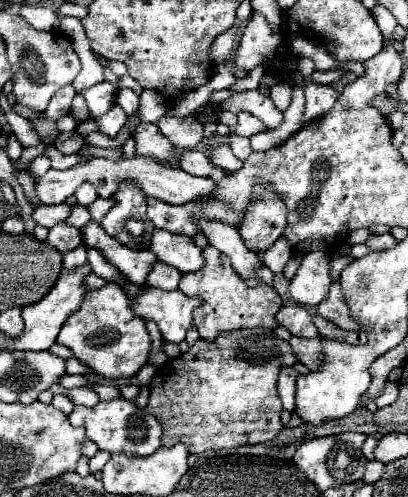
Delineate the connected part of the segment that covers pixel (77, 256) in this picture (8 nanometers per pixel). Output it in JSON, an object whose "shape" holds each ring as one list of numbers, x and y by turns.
{"shape":[[82,244,78,248,74,248,72,252,68,252,64,256,64,260,62,260,64,270,76,270,76,268,80,268,84,264,88,264,88,260,86,260,86,246,82,246]]}

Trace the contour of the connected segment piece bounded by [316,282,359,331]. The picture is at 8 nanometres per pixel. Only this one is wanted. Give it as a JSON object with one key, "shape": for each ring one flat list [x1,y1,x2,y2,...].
{"shape":[[338,282,332,284,326,300,316,306,316,312,328,320,332,320,336,326,340,326,343,330,358,331,359,326,356,320,350,318,349,308,346,308,344,300,342,300,342,294,338,290]]}

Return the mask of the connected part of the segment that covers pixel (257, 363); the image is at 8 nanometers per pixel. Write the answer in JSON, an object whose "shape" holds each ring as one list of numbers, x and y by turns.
{"shape":[[254,328,254,330,232,330,220,332,212,346,206,340,196,340,186,354,180,354,174,360,168,360,160,366,150,384,150,400,146,412,156,416,162,424,162,444,182,442,190,454,200,454,206,450,224,450,246,444,262,444,272,440,280,430,280,412,282,402,276,392,276,378,282,366,292,366,298,362,290,344,280,340,272,330]]}

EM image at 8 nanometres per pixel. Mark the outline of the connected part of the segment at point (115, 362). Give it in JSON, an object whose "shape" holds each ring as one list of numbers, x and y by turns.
{"shape":[[108,282,106,286,84,294,82,306,78,312,66,318,56,342,70,348,78,362,88,366,104,380,132,378,148,362,150,354,150,336,146,322,130,312,126,294,114,282]]}

